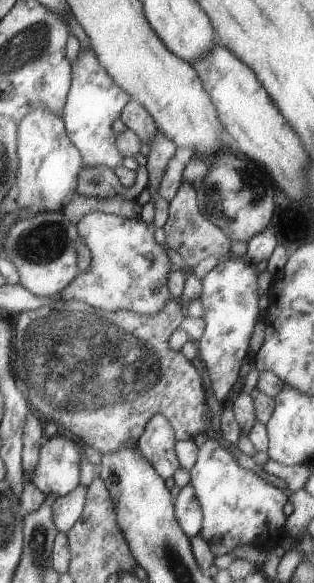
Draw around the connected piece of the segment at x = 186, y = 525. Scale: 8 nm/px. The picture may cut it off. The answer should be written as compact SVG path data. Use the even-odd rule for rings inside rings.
M189 483L180 488L173 507L181 530L188 537L196 535L200 531L203 515L194 488Z

